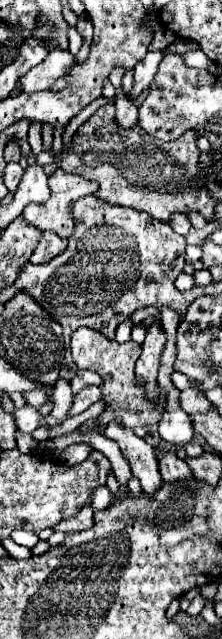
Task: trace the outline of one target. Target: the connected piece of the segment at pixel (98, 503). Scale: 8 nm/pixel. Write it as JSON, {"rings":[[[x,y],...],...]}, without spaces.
{"rings":[[[98,488],[96,494],[92,496],[92,510],[94,510],[94,512],[106,510],[106,508],[112,504],[112,498],[114,498],[114,496],[110,494],[108,488]]]}

